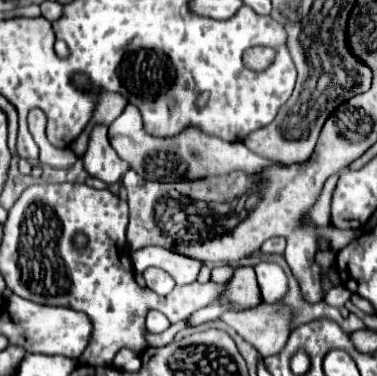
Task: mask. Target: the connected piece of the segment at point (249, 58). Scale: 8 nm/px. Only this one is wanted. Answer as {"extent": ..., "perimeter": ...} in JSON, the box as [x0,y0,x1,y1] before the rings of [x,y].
{"extent":[244,47,274,71],"perimeter":[[[252,47],[244,53],[244,65],[248,69],[254,69],[254,71],[260,71],[260,69],[268,67],[272,63],[272,59],[274,59],[274,51],[268,51],[264,47],[258,47],[258,49]]]}

